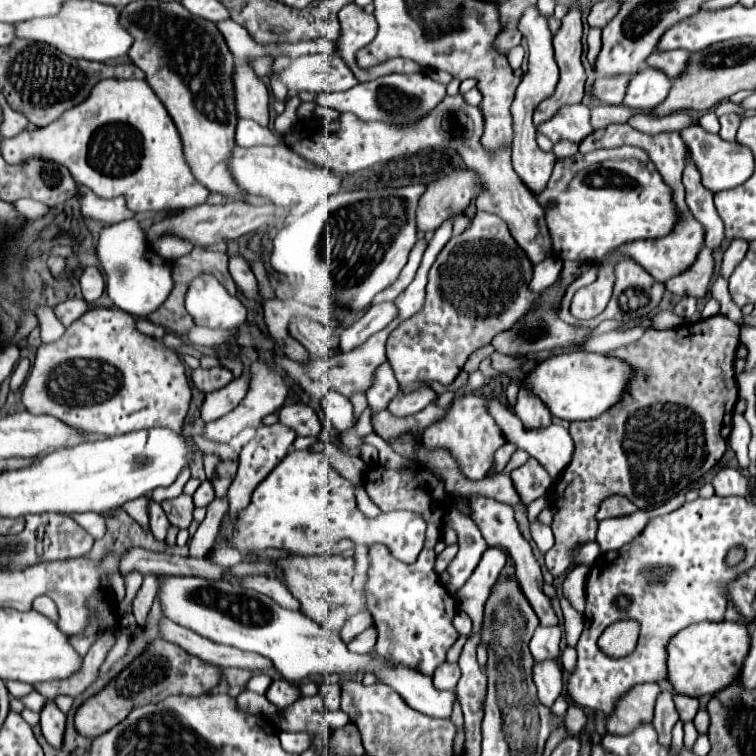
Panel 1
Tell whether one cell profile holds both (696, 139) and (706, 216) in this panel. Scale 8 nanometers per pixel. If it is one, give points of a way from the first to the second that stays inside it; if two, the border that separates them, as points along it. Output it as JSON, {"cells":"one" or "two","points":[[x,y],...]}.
{"cells":"two","points":[[689,156],[695,163],[697,170],[699,170],[703,186],[714,193]]}

